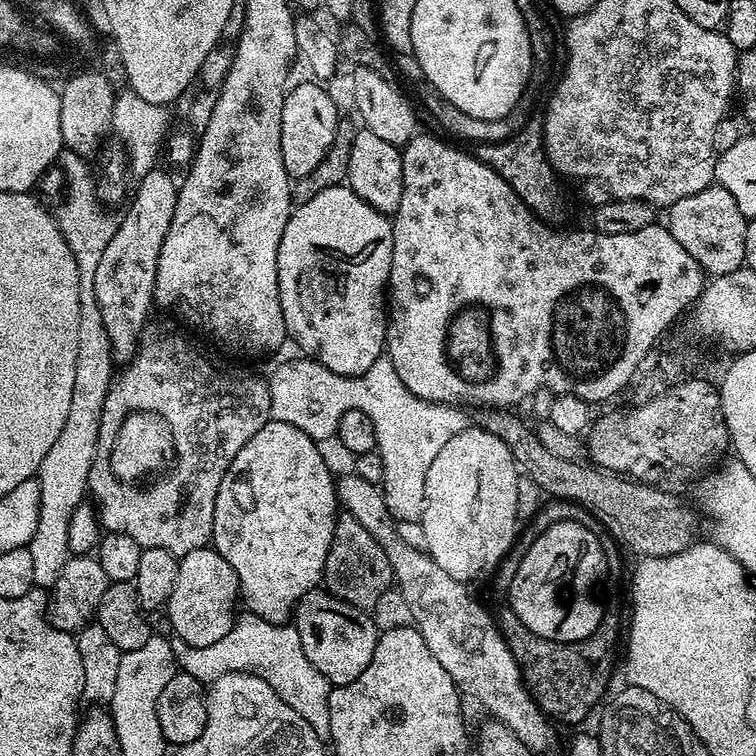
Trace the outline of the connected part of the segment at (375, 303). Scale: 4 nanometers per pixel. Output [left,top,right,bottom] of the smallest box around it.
[278,186,394,376]

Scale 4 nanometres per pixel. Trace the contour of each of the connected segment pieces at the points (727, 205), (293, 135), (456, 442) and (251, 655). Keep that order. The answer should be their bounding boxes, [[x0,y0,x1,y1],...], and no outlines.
[[666,182,749,277],[282,82,342,181],[418,426,518,582],[171,612,332,743]]

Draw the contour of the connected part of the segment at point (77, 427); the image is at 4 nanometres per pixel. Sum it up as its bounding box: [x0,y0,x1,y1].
[27,150,117,590]

